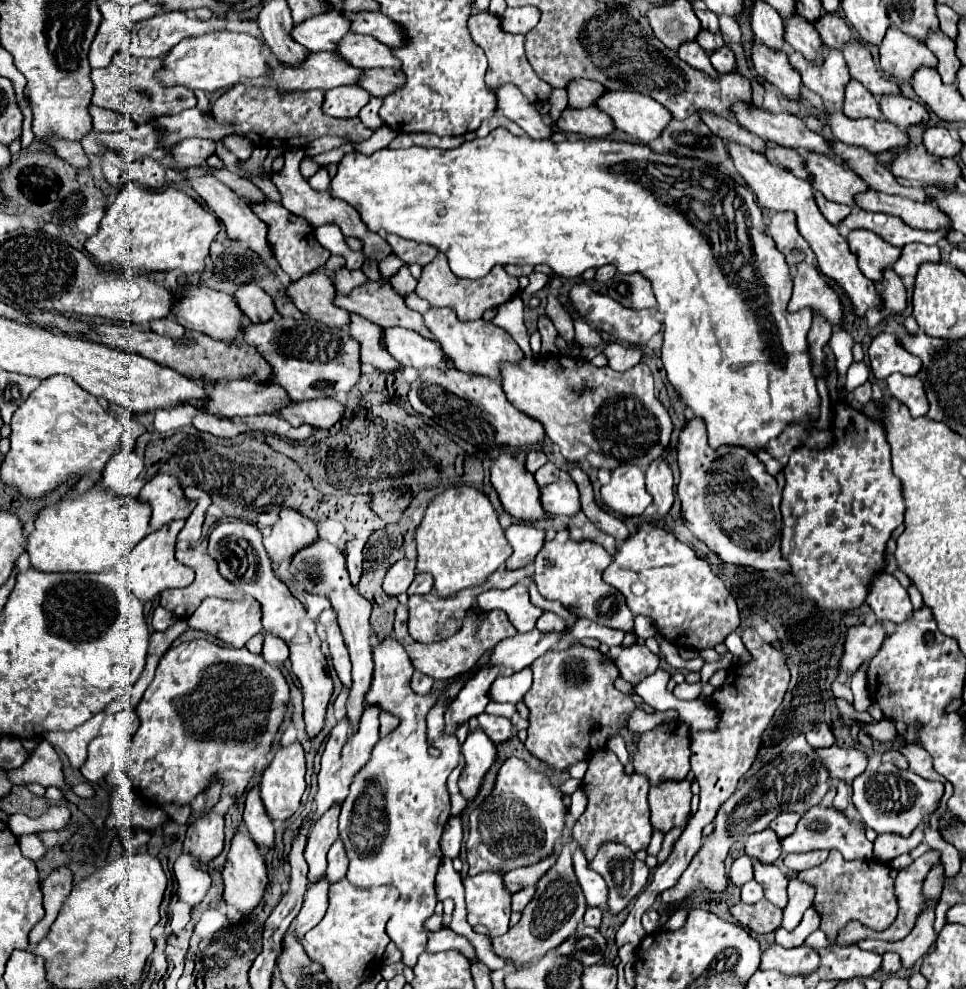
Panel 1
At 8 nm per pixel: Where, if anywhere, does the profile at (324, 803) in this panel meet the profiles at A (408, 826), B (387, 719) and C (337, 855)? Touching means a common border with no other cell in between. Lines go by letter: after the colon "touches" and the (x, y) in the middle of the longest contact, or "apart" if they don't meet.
A: touches (359, 769)
B: touches (378, 724)
C: apart

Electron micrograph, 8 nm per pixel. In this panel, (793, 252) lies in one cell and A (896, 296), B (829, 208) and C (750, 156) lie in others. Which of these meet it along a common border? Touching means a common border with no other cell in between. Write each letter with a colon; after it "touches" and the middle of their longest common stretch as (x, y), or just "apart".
A: apart
B: apart
C: touches (796, 224)

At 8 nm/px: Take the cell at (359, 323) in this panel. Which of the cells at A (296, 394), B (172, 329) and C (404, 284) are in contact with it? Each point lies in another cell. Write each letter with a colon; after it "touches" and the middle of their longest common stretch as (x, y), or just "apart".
A: touches (356, 343)
B: apart
C: apart

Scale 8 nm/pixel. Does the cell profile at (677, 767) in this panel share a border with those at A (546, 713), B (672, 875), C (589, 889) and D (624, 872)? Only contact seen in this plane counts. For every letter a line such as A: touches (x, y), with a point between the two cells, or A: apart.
A: touches (635, 745)
B: touches (690, 754)
C: apart
D: apart

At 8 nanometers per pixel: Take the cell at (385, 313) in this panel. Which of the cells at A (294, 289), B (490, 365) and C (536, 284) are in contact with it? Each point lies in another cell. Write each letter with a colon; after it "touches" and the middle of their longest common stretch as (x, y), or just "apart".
A: touches (338, 306)
B: touches (428, 328)
C: apart

